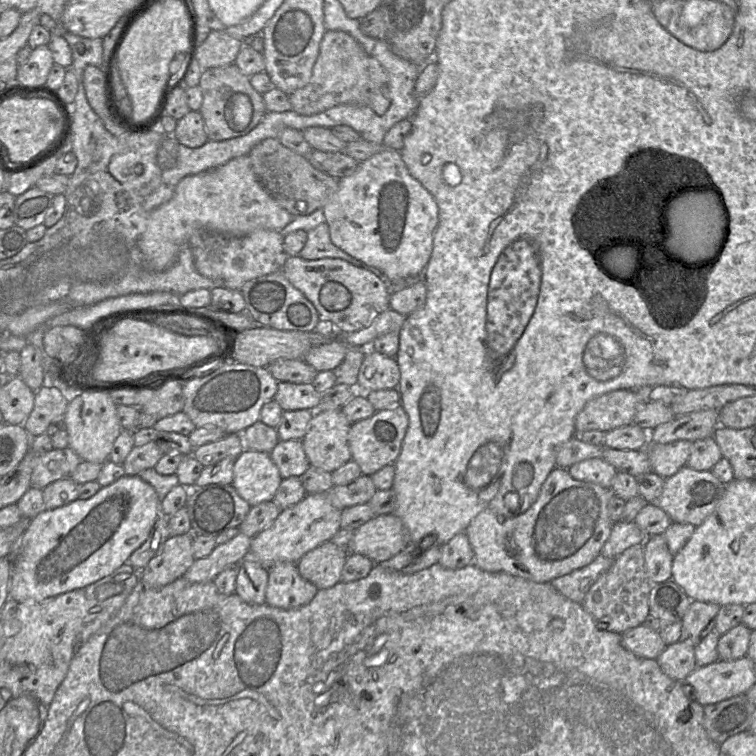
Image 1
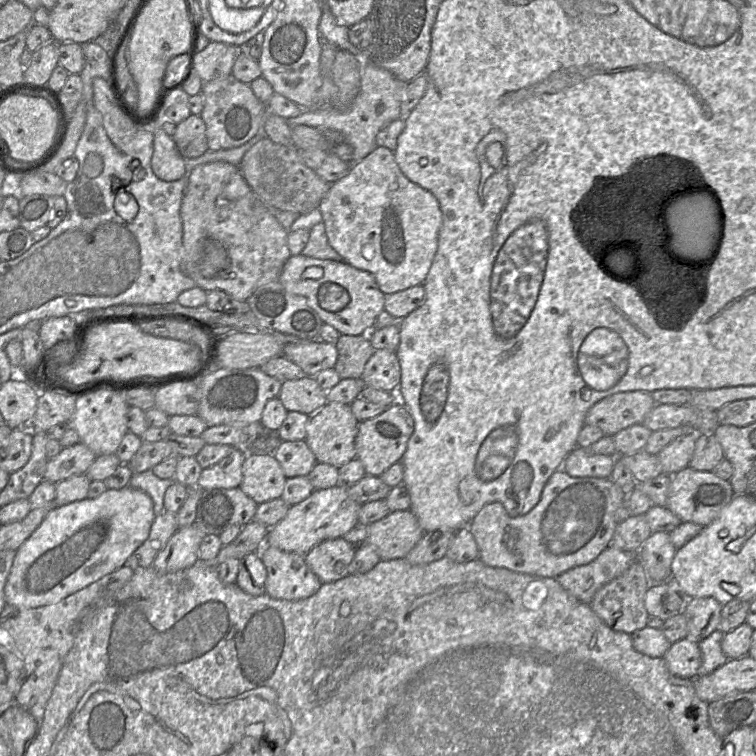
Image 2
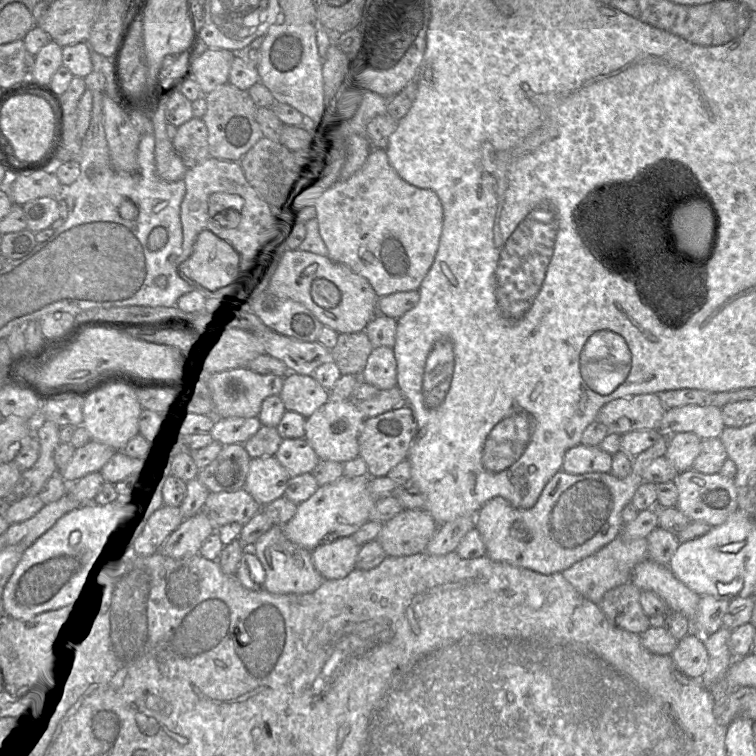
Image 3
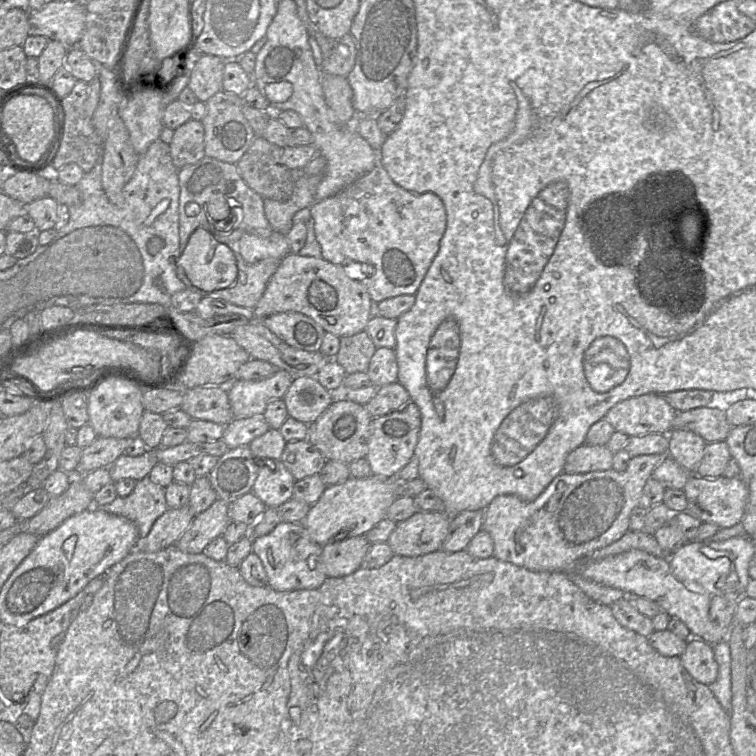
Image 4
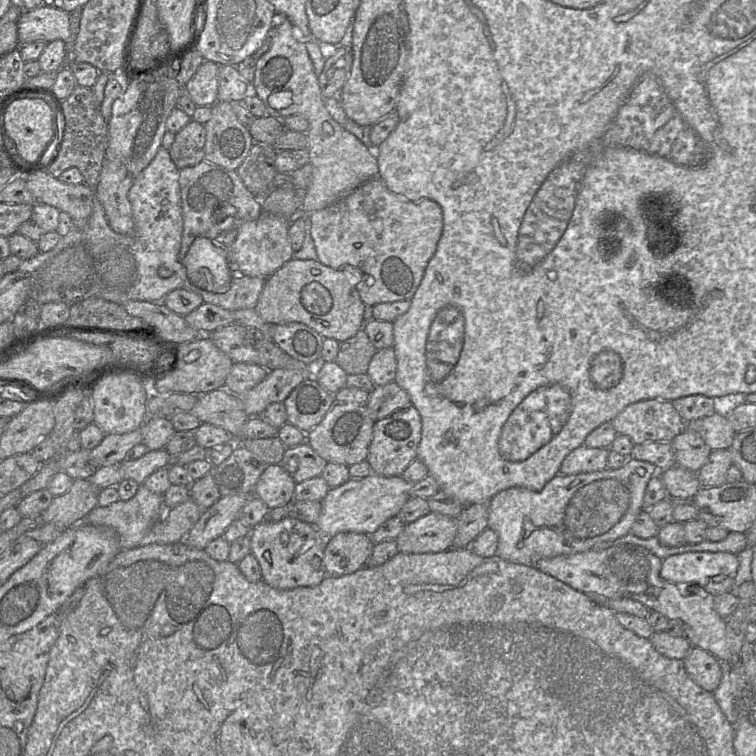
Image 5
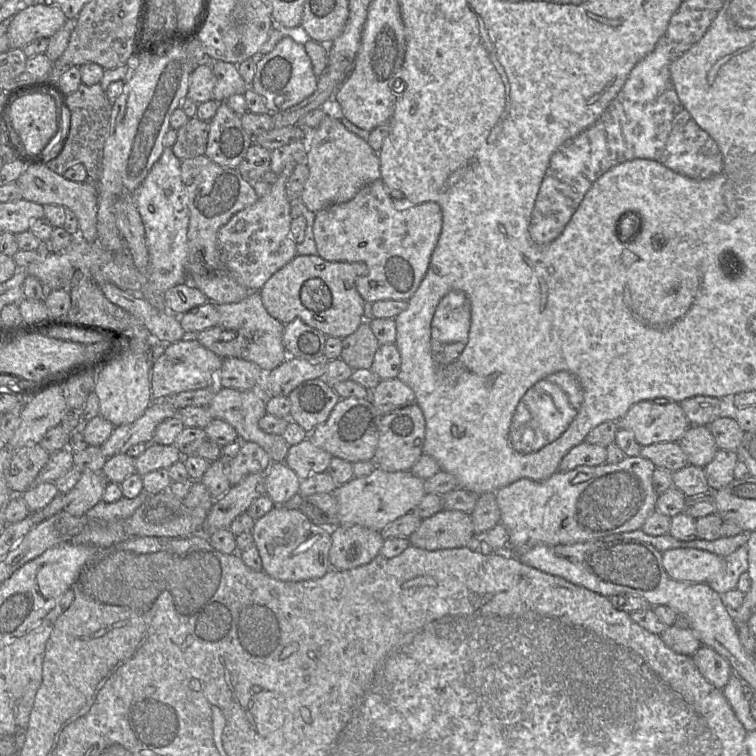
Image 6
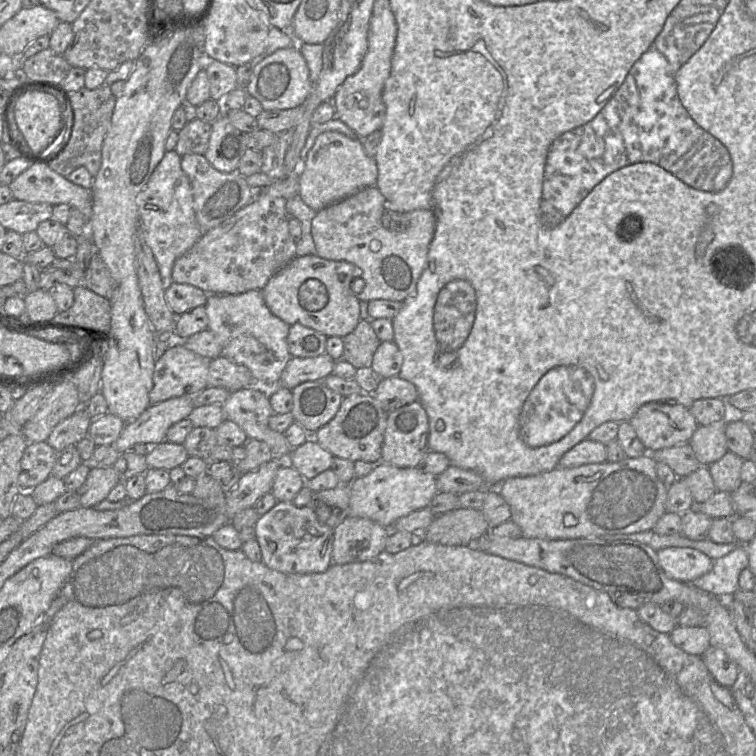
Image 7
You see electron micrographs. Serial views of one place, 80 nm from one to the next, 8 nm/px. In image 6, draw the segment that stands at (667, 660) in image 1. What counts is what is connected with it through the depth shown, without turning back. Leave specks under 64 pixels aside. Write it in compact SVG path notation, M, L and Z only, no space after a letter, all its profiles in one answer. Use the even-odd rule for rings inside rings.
M701 646L692 658L702 676L718 689L722 690L733 674L729 662L711 647Z

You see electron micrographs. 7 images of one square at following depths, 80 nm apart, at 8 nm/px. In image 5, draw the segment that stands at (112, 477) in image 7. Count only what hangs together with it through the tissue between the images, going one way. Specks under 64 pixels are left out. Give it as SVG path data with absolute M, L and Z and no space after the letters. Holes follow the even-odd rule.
M74 479L70 489L55 496L48 508L41 513L43 524L69 528L82 522L98 505L101 488L90 479Z

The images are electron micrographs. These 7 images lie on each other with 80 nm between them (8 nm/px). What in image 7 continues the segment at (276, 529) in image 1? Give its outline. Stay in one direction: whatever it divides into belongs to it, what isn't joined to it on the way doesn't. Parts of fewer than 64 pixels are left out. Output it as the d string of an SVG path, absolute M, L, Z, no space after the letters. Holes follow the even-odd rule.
M379 462L368 475L355 477L347 484L350 488L349 515L367 518L391 529L397 520L428 507L438 493L436 479L437 476L419 467L400 468Z

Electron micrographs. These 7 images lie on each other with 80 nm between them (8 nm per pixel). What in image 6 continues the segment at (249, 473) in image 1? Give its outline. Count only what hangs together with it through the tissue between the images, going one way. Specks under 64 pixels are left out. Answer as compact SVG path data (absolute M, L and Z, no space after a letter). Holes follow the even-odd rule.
M271 462L265 473L266 495L275 505L283 505L299 492L301 480L285 462Z

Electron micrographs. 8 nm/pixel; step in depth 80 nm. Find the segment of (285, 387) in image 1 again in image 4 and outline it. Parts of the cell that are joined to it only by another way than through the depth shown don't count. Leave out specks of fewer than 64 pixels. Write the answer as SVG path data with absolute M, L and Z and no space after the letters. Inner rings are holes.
M294 377L283 397L287 414L310 425L335 400L334 394L326 390L315 377Z

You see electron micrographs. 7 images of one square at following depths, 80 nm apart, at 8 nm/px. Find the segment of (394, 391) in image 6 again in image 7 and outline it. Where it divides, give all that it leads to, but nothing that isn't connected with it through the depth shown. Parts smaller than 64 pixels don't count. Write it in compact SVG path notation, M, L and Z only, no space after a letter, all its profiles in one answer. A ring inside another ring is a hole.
M398 375L383 378L372 394L387 413L418 400L416 387Z

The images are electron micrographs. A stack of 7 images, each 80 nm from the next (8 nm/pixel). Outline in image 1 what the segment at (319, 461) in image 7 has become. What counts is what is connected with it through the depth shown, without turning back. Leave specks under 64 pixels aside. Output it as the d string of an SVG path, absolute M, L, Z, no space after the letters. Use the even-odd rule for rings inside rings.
M301 440L279 441L269 455L282 479L300 477L310 467Z

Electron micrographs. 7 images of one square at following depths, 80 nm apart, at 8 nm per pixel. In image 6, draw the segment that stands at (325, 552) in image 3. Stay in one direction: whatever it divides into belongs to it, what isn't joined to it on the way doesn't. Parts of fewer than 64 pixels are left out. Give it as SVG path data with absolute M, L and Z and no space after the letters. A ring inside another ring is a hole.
M336 525L331 528L330 569L348 570L368 564L380 554L384 540L379 531Z

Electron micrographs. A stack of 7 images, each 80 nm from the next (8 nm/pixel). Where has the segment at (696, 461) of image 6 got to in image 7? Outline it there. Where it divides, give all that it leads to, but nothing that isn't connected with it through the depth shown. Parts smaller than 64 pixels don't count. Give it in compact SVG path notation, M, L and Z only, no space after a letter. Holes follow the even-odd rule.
M723 420L707 426L699 425L689 440L701 466L709 466L727 453L726 425Z

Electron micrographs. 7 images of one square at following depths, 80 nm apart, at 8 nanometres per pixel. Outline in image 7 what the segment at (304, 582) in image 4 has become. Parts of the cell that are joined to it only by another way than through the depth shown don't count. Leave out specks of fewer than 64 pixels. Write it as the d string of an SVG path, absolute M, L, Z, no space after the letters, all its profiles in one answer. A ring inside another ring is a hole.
M292 502L277 503L261 515L255 525L255 539L260 545L262 562L270 569L282 573L308 574L326 571L332 564L334 530L321 523L309 506L297 507Z

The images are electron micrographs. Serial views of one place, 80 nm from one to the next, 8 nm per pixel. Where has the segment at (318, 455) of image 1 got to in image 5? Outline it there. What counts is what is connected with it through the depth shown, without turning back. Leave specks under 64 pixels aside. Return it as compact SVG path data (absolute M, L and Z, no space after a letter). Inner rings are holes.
M336 402L322 421L307 433L306 441L327 463L349 467L366 461L374 423L366 403Z

